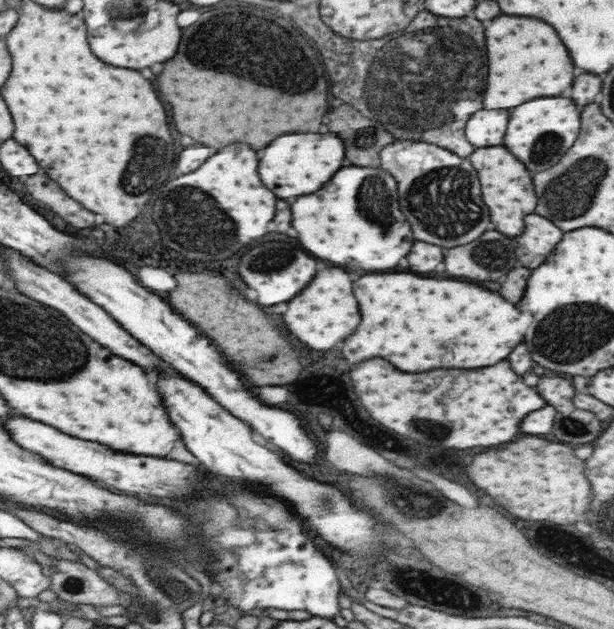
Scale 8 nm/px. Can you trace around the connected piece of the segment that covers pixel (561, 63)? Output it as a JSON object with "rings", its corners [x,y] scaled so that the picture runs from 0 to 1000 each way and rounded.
{"rings":[[[811,25],[792,41],[795,124],[792,124],[792,175],[837,172],[879,153],[909,153],[932,134],[932,99],[906,51],[873,29]]]}

